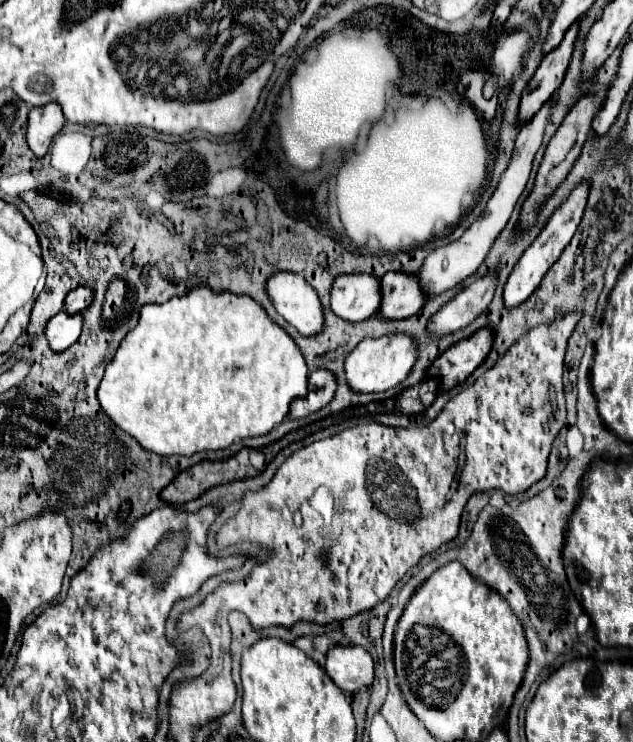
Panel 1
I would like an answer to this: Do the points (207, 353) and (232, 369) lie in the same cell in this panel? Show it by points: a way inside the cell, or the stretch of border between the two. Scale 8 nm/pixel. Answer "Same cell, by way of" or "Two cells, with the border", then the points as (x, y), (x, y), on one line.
Same cell, by way of (221, 361)

